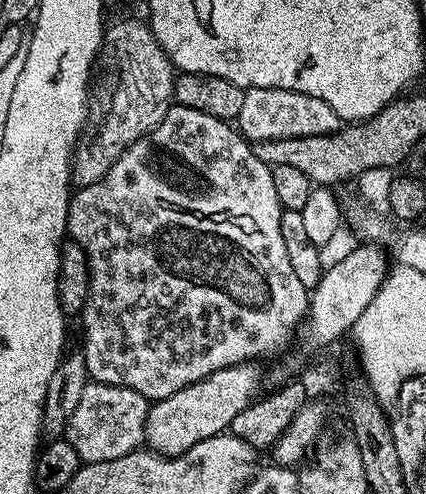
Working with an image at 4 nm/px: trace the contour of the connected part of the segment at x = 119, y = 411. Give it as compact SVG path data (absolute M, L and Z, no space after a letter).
M89 381L73 417L67 420L65 438L77 449L80 460L87 463L109 465L117 457L125 457L131 451L138 451L147 438L147 411L149 400L137 389L110 387L104 383Z

